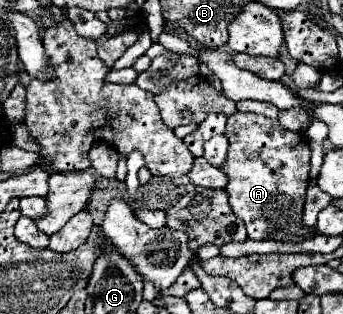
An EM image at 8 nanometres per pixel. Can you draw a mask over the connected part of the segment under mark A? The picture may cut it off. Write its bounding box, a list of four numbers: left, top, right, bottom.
[222,112,312,240]

